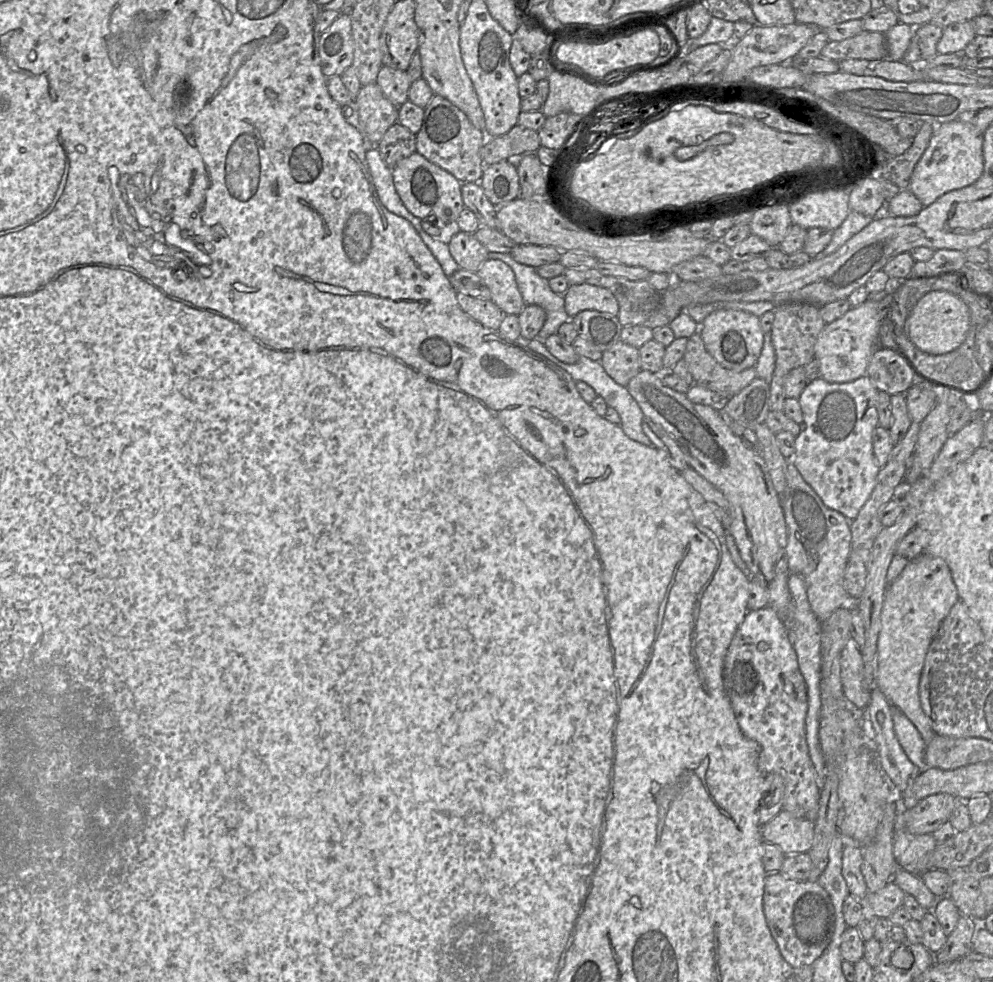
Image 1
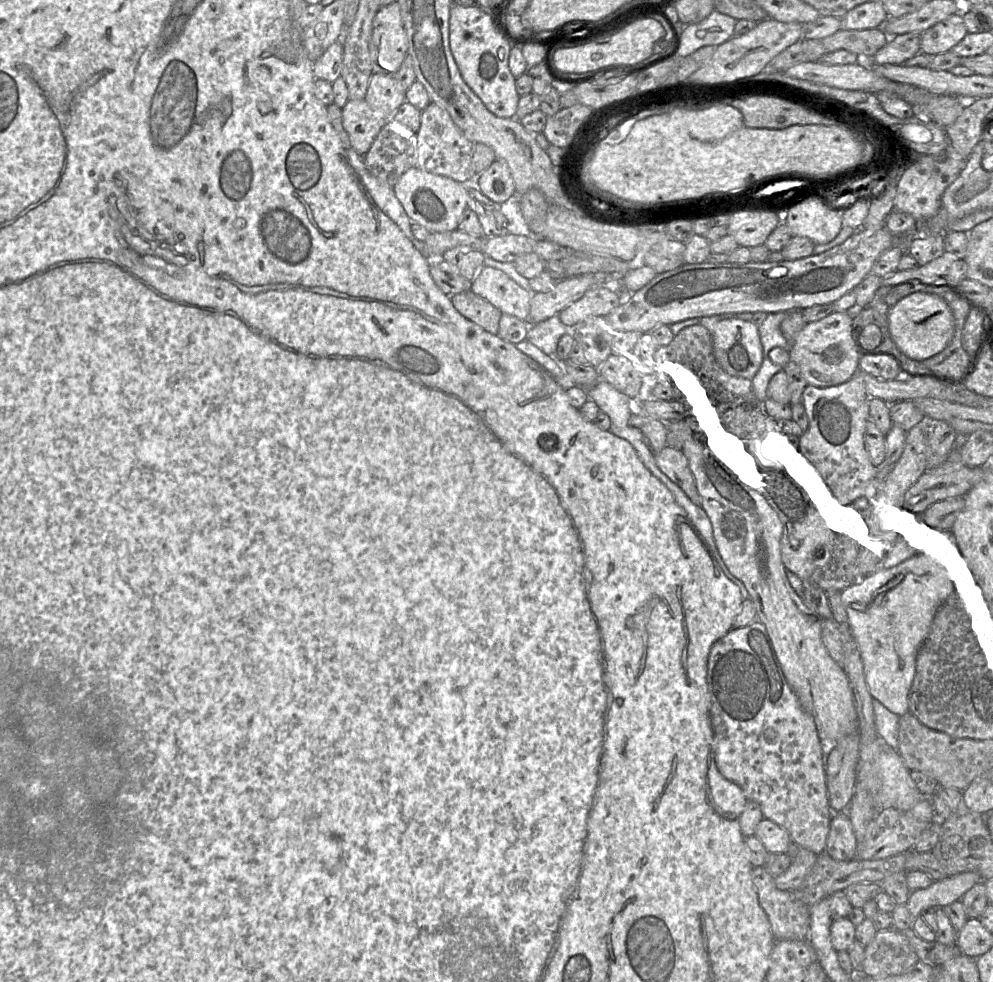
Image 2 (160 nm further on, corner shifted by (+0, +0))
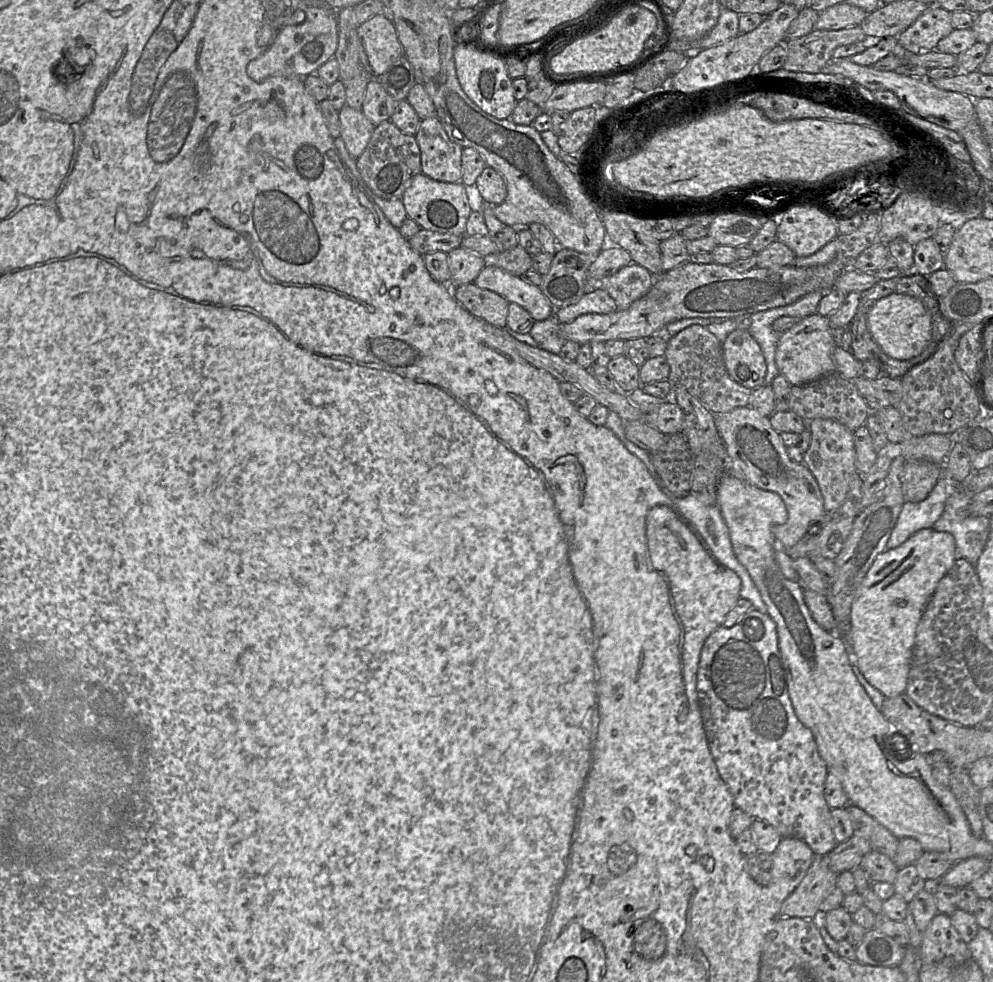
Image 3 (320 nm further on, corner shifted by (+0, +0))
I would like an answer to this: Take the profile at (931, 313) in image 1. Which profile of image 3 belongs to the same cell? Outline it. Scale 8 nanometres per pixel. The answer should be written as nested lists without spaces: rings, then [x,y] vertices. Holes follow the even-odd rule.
[[[892,293],[878,300],[868,312],[868,329],[881,350],[897,360],[918,356],[932,340],[932,317],[922,302],[905,294]]]

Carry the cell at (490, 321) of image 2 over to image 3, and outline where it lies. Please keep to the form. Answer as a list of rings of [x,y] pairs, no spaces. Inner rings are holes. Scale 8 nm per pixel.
[[[474,283],[452,286],[451,290],[458,303],[473,316],[497,328],[506,329],[509,302],[505,298],[493,291],[479,288]]]

